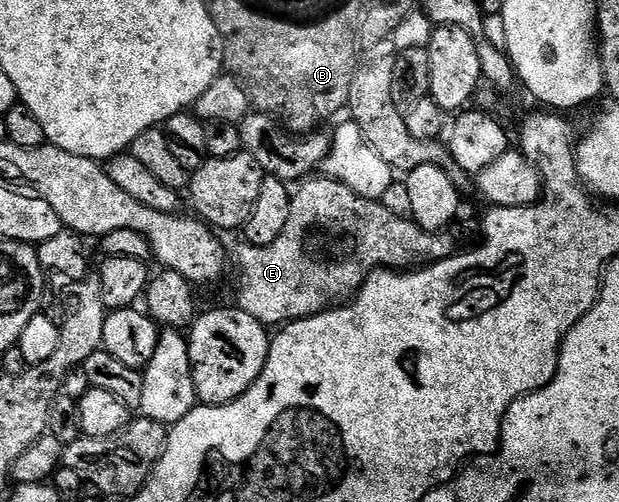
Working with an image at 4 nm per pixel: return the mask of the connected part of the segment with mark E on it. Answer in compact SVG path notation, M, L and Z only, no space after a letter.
M328 178L313 179L306 179L300 185L302 188L293 192L291 215L287 218L287 226L284 228L283 234L279 234L279 238L275 238L275 242L271 242L271 246L255 246L254 244L242 243L240 245L241 249L237 252L237 300L235 300L235 304L236 307L242 308L247 314L251 314L251 318L255 318L261 324L284 326L292 321L305 320L309 316L314 316L320 312L328 312L331 308L339 308L343 304L348 304L357 295L357 291L365 285L365 279L372 272L378 270L416 270L425 267L427 264L438 264L441 260L446 260L448 256L454 255L452 231L428 232L423 230L411 218L391 214L391 211L387 210L380 200L368 200L359 194L355 194L355 190L343 186L343 182Z

